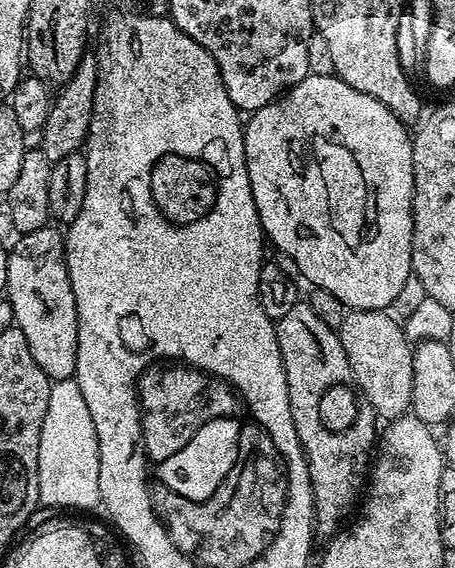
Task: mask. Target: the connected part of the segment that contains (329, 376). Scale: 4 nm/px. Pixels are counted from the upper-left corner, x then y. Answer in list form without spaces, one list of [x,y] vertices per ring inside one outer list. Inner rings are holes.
[[[298,300],[287,316],[276,319],[275,329],[283,372],[287,376],[291,420],[301,441],[301,449],[305,451],[305,462],[309,465],[309,479],[313,485],[315,530],[318,535],[329,536],[346,521],[344,518],[348,516],[349,509],[353,505],[354,509],[362,497],[371,469],[371,451],[379,438],[379,419],[372,410],[361,408],[351,428],[343,432],[321,429],[321,421],[317,419],[319,396],[323,396],[327,388],[348,383],[351,378],[340,333],[334,327],[323,324],[305,300]]]

